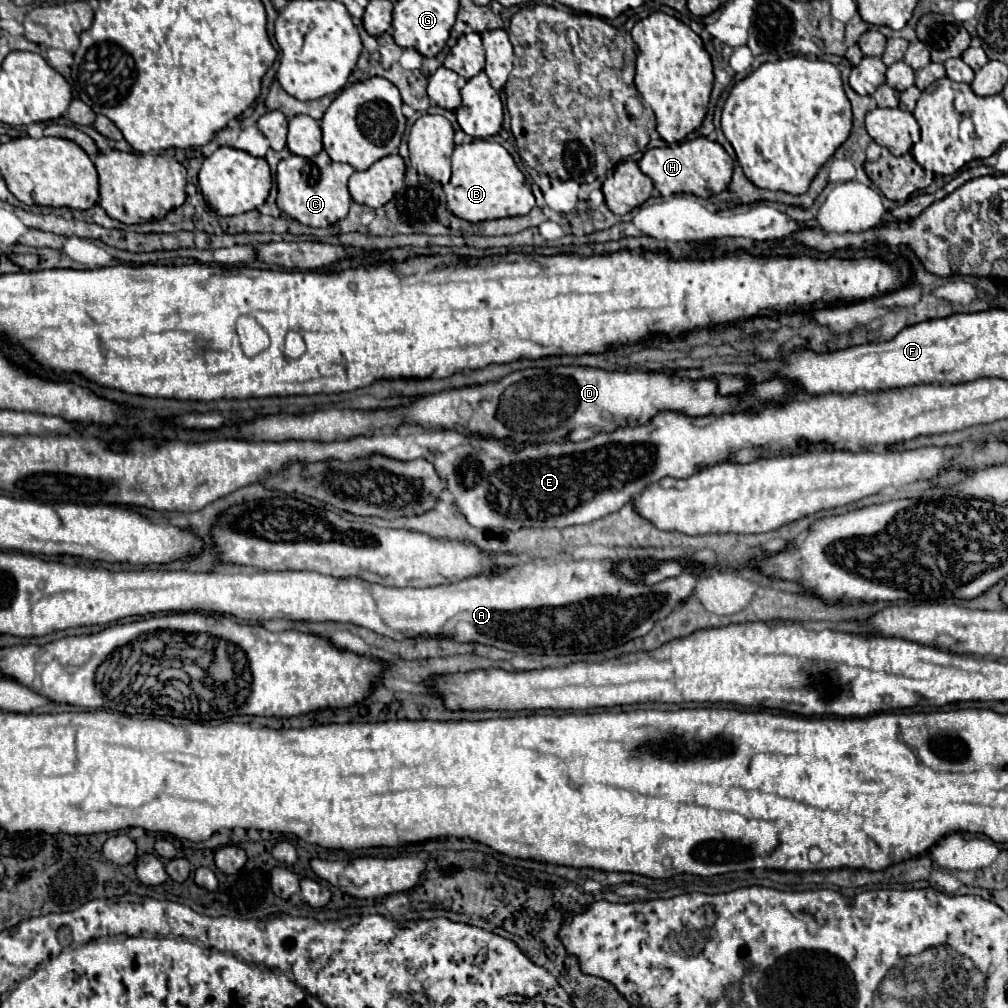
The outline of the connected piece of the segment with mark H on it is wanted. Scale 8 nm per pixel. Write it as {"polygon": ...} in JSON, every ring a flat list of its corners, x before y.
{"polygon":[[696,137,692,141,684,141,684,143,676,143,676,145,668,145,668,147,658,147,658,149,648,149,644,153,644,157,638,161,642,173,646,173,652,181,654,187,660,191,662,197,674,195,674,193,692,193,696,197,710,197,716,193,722,193,732,177,732,157,724,151,724,147,716,141,710,141,706,137]]}

